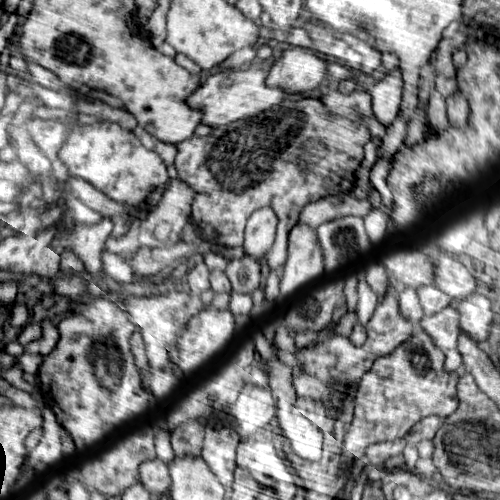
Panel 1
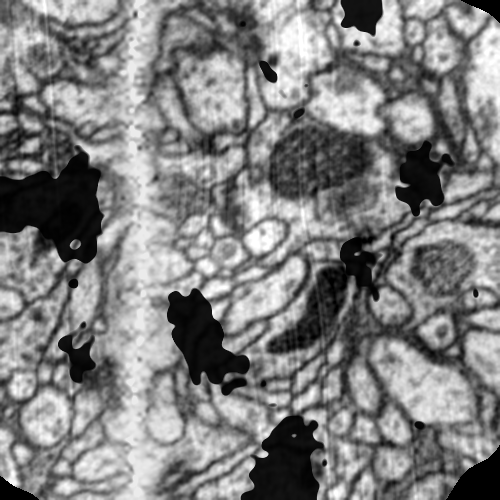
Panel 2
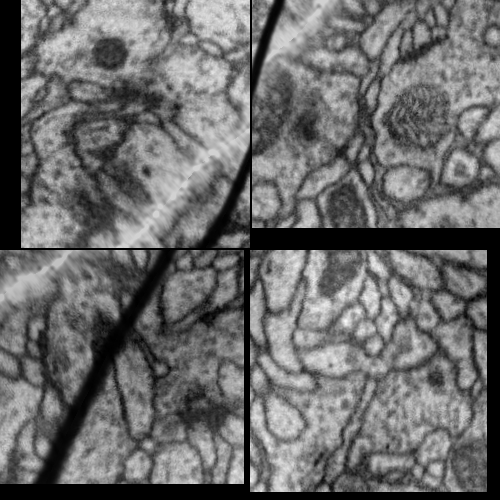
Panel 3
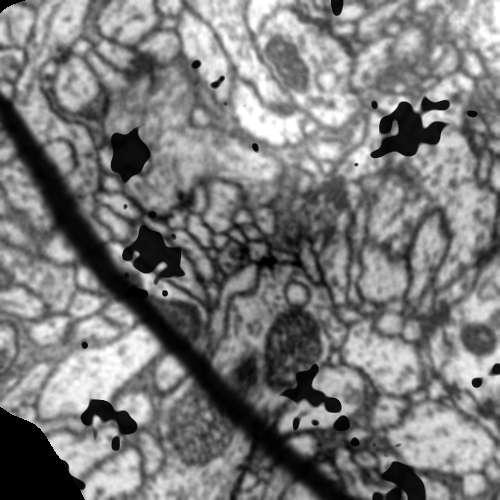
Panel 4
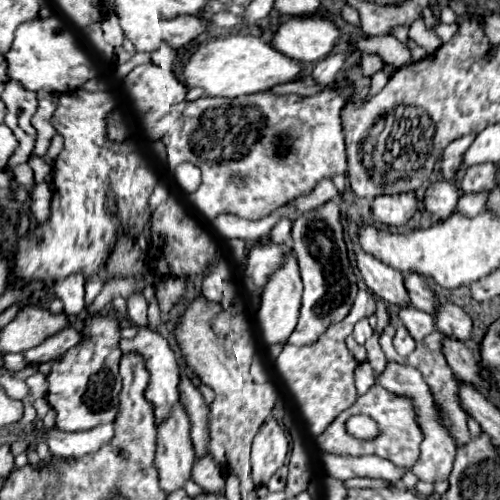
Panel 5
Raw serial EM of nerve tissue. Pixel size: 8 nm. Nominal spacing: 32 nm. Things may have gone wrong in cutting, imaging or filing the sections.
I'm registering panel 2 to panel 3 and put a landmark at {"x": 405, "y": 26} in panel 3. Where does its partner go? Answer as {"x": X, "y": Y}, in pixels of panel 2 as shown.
{"x": 492, "y": 193}

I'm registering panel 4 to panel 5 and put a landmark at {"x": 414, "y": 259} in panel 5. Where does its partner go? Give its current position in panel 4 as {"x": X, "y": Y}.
{"x": 127, "y": 348}

